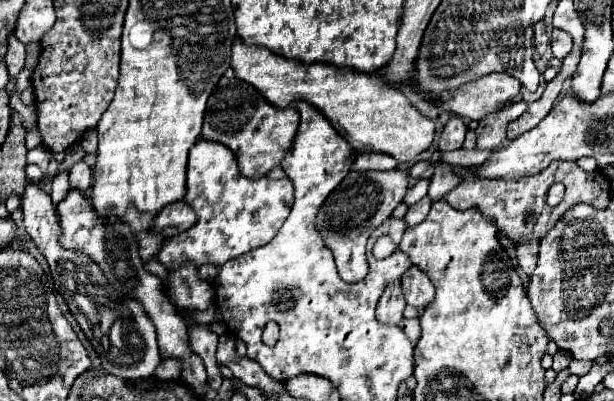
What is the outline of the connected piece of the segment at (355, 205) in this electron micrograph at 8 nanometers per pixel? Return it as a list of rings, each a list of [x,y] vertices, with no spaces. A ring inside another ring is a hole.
[[[367,170],[367,172],[349,172],[347,178],[329,194],[325,204],[319,210],[317,228],[335,256],[339,276],[345,282],[359,282],[367,274],[365,242],[373,228],[383,224],[391,212],[399,206],[409,186],[409,174],[405,170]]]

